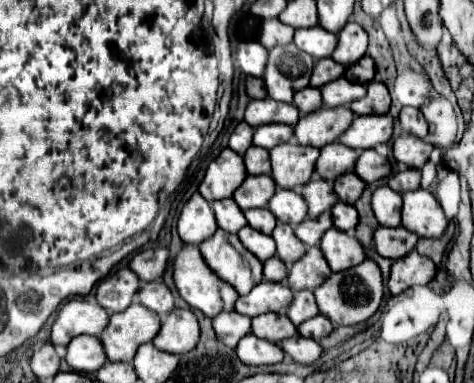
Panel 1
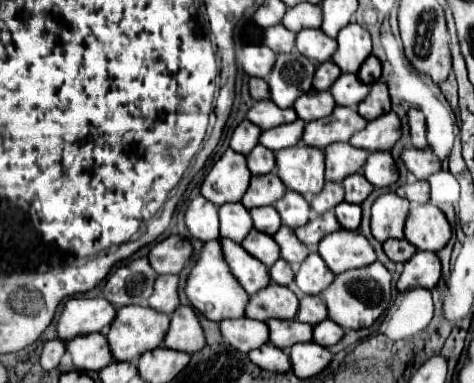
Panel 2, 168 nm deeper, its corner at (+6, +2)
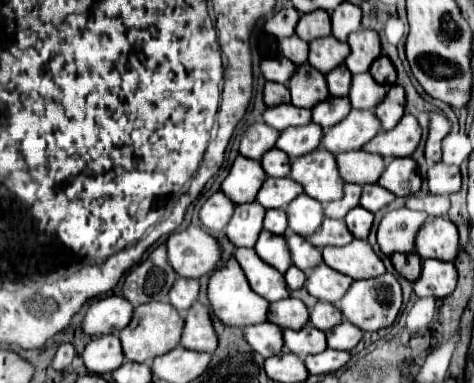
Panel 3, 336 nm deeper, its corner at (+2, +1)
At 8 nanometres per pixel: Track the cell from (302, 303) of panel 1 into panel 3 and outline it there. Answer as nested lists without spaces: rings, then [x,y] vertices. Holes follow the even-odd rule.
[[[319,301],[319,303],[313,307],[309,319],[311,319],[311,323],[313,323],[317,329],[329,331],[329,329],[333,329],[335,325],[341,323],[343,315],[341,315],[341,311],[339,311],[335,305],[325,303],[325,301]]]

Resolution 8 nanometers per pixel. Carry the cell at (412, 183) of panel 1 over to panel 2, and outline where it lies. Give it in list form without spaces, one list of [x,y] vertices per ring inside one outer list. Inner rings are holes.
[[[411,180],[401,184],[395,190],[401,198],[407,198],[411,202],[427,202],[429,200],[429,184],[425,180]]]

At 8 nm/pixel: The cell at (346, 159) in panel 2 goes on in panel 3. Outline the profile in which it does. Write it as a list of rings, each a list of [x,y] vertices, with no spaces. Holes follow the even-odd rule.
[[[349,151],[337,155],[337,165],[345,183],[375,185],[387,161],[381,155],[373,155],[367,151]]]

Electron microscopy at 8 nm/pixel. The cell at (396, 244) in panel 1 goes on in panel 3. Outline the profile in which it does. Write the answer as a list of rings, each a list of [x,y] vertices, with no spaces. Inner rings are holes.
[[[395,253],[391,255],[391,263],[397,269],[397,273],[401,273],[411,283],[417,281],[421,275],[421,259],[417,257],[417,253],[409,253],[409,255]]]

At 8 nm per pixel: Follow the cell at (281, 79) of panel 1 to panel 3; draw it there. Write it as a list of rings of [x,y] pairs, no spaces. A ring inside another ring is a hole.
[[[307,63],[299,65],[297,73],[293,75],[287,87],[291,91],[291,103],[295,107],[311,109],[329,97],[325,75],[321,75],[317,69],[309,67]]]

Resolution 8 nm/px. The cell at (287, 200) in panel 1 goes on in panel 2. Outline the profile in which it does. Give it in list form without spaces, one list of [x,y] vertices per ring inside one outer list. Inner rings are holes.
[[[287,190],[283,194],[283,198],[279,198],[275,202],[275,210],[279,212],[281,222],[287,224],[293,230],[297,226],[303,226],[311,218],[311,210],[309,210],[307,200],[301,194],[293,192],[293,190]]]

